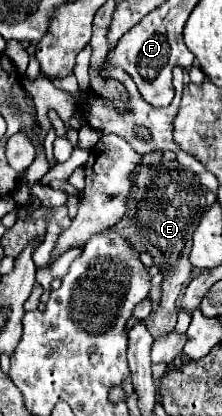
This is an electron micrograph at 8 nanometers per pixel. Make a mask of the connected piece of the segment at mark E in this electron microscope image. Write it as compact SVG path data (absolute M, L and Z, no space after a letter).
M163 161L153 169L139 169L139 173L135 173L131 197L127 197L127 213L123 215L123 221L111 227L111 231L127 239L133 249L139 253L149 253L155 267L159 267L163 275L161 303L157 311L145 319L147 329L155 339L169 333L177 323L177 297L181 293L181 287L191 281L193 265L189 261L189 253L195 227L199 227L199 217L203 217L203 213L205 195L199 177L195 177L191 169L179 165L177 161Z

